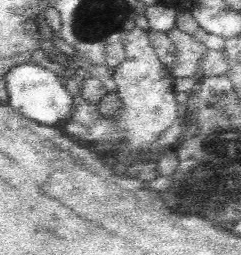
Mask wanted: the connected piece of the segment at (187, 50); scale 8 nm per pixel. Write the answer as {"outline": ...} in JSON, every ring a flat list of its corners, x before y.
{"outline":[[177,27,170,29,165,33,174,44,176,44,176,63,172,65,170,73,175,77,190,77,197,79,200,75,200,63,207,47,197,39,193,34,188,34,179,30]]}

